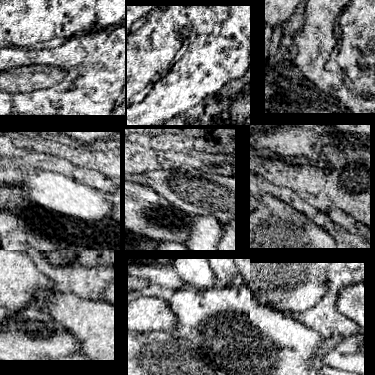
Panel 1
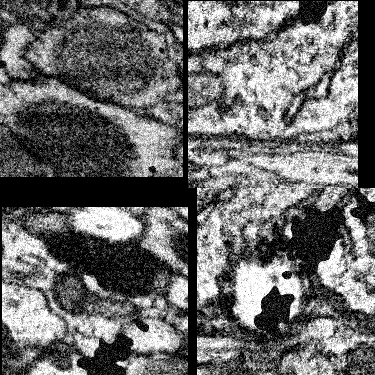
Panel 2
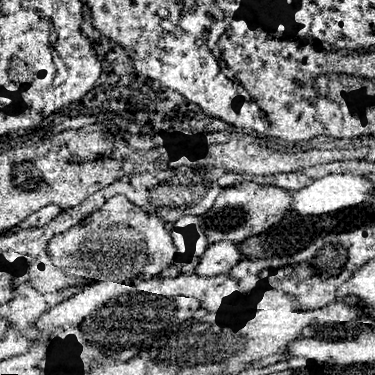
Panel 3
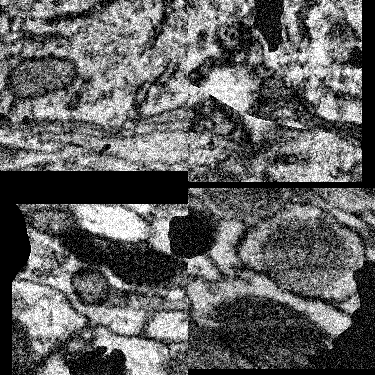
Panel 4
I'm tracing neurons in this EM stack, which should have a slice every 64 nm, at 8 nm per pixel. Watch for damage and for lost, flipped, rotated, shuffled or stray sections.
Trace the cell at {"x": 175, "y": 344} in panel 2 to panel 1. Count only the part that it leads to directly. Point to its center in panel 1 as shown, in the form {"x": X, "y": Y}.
{"x": 142, "y": 315}

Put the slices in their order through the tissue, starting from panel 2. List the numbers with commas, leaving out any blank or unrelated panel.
2, 4, 1, 3

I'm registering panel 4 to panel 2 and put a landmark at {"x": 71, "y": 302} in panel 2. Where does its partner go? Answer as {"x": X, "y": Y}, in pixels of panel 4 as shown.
{"x": 95, "y": 302}

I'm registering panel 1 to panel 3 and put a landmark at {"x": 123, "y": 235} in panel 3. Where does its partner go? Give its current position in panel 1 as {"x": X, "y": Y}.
{"x": 268, "y": 228}

